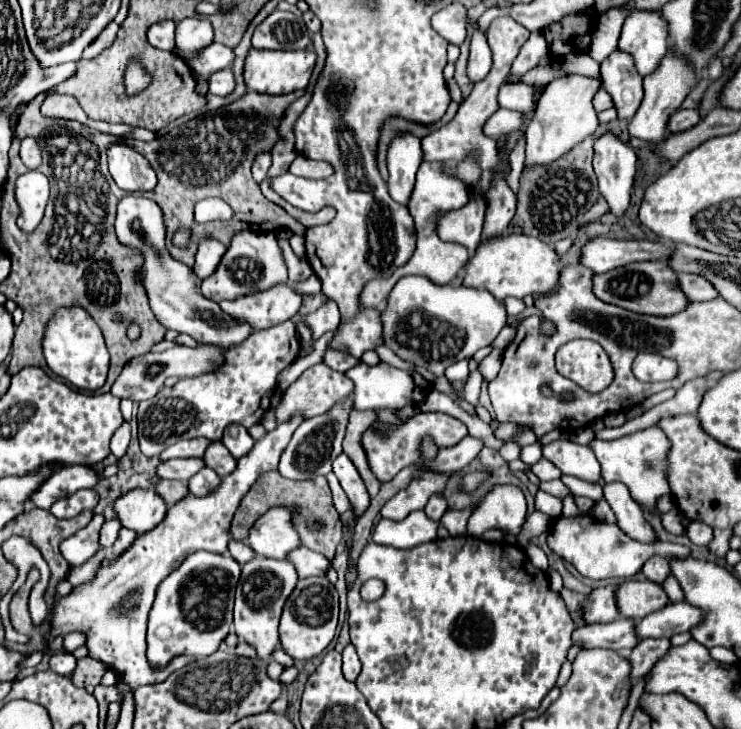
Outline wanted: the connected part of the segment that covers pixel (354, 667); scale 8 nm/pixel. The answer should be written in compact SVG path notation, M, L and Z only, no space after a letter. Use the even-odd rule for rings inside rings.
M348 643L342 651L344 657L344 677L350 681L356 681L358 673L360 673L360 659L356 655L356 647L352 643Z

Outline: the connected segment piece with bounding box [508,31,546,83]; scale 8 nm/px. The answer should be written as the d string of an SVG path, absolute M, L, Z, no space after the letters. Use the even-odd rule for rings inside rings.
M530 31L528 41L524 43L524 47L520 49L512 71L510 71L510 81L508 83L518 83L520 77L530 71L532 67L538 67L540 59L546 55L546 41L542 39L540 31Z

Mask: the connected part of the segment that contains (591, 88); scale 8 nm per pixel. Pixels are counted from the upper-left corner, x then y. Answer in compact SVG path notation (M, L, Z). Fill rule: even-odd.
M568 75L552 81L538 101L538 109L526 129L526 161L524 167L550 165L572 147L582 143L588 135L598 129L596 111L592 107L592 97L600 89L600 83L586 79L582 75Z

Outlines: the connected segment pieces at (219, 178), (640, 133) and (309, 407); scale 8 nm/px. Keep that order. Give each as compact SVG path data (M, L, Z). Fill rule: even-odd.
M296 91L296 93L288 93L288 95L258 95L258 103L266 103L268 111L248 109L248 93L246 93L242 119L236 117L232 121L232 111L234 111L234 107L238 107L236 103L232 103L224 109L210 111L198 119L186 121L184 125L162 131L162 133L158 133L158 137L152 143L126 141L128 145L134 145L136 151L140 149L138 153L142 153L150 161L154 171L158 169L158 185L152 191L148 191L146 197L156 201L164 213L166 249L170 251L172 259L182 261L184 265L188 265L192 269L200 239L206 239L206 237L218 239L224 247L230 247L234 233L258 229L262 223L266 223L266 231L276 231L276 229L284 227L284 229L292 229L294 233L304 237L306 227L300 225L294 217L290 217L282 207L268 201L260 193L260 187L254 183L252 173L250 173L250 165L254 163L254 159L260 153L270 153L272 147L276 145L276 141L280 139L278 123L282 119L282 113L286 111L286 107L290 103L294 103L298 97L302 97L304 93L306 91ZM242 137L244 137L244 145L242 145ZM158 147L160 147L160 163L158 163ZM202 163L210 163L210 165L202 165ZM192 187L194 187L194 205L206 197L220 197L232 207L234 215L228 221L210 221L204 225L194 223L194 219L192 219ZM178 227L192 227L192 231L194 231L194 237L192 237L192 243L188 249L176 249L172 245L172 235L176 233Z
M668 51L666 59L662 59L658 73L648 75L644 79L644 99L636 115L630 119L628 131L632 137L642 139L646 145L658 145L668 137L668 119L670 115L680 107L684 97L690 93L690 89L698 83L698 75L690 71L690 63L686 59L674 57L674 51Z
M316 365L316 367L310 367L306 369L300 379L296 383L292 383L286 393L282 395L282 401L280 405L276 407L276 419L278 423L286 423L290 421L294 415L300 415L302 419L310 419L317 415L326 413L334 403L346 399L346 395L350 395L354 389L354 383L344 375L344 373L338 373L334 369L330 369L328 365Z

